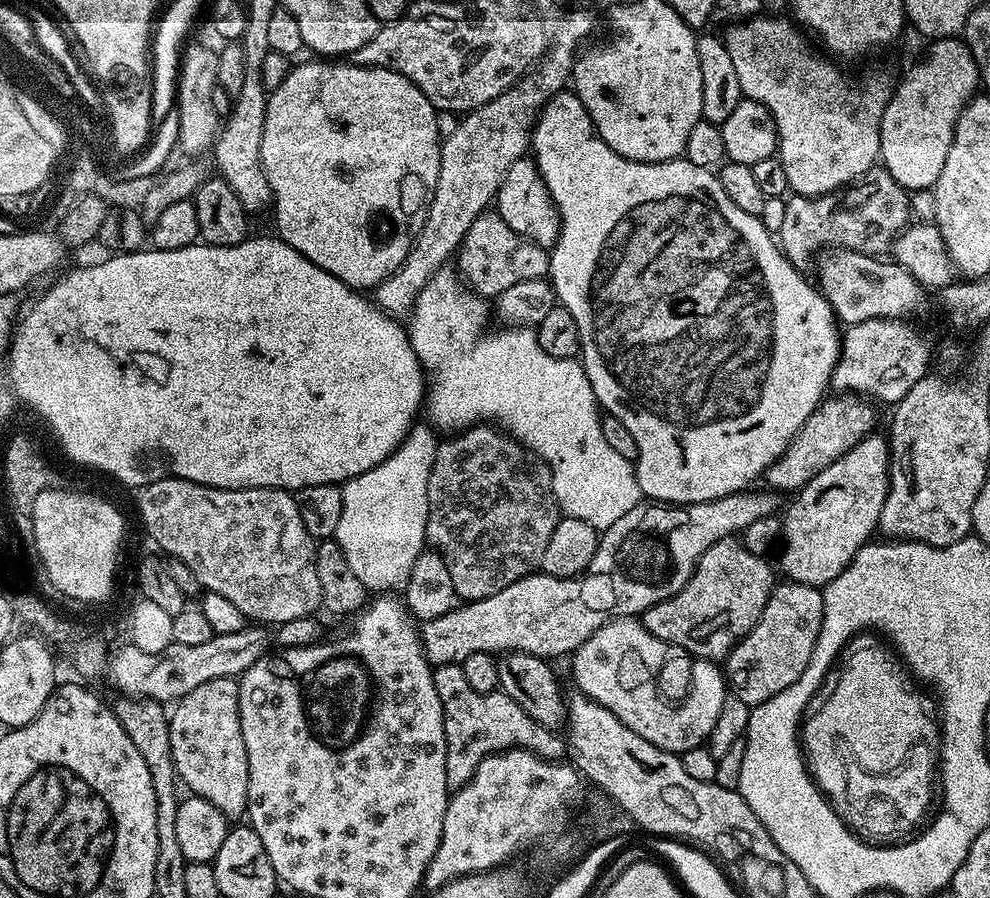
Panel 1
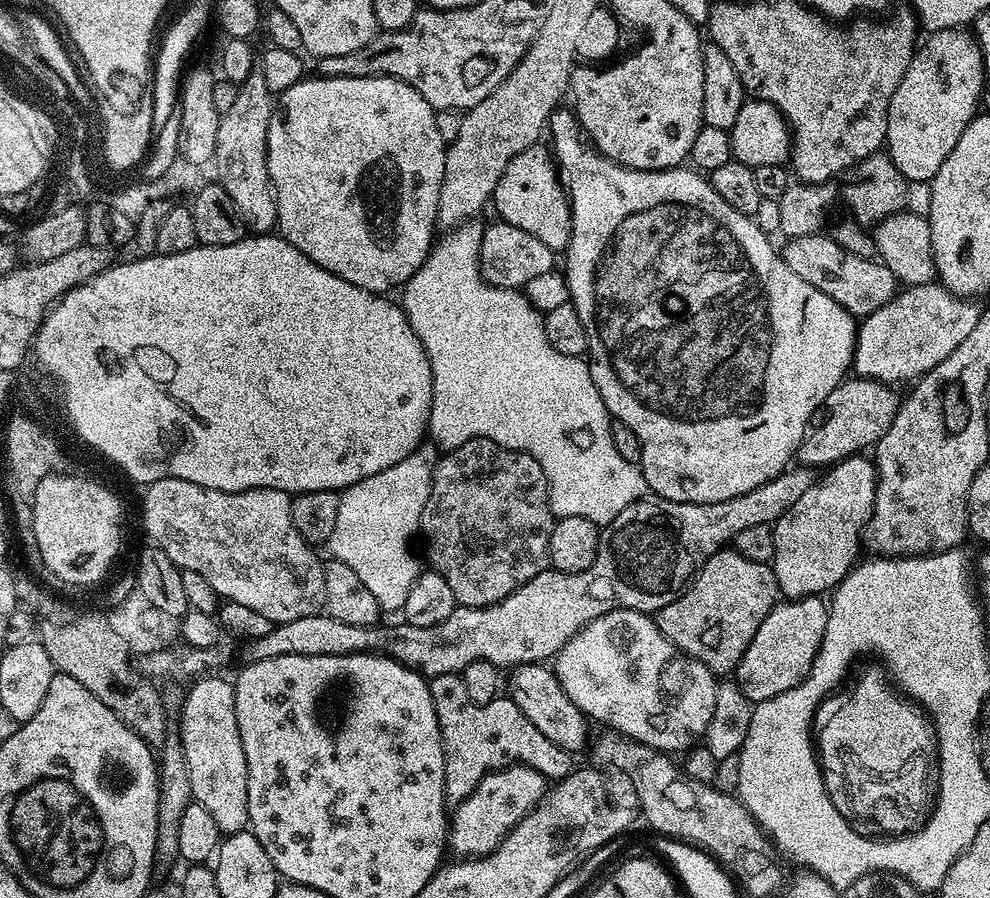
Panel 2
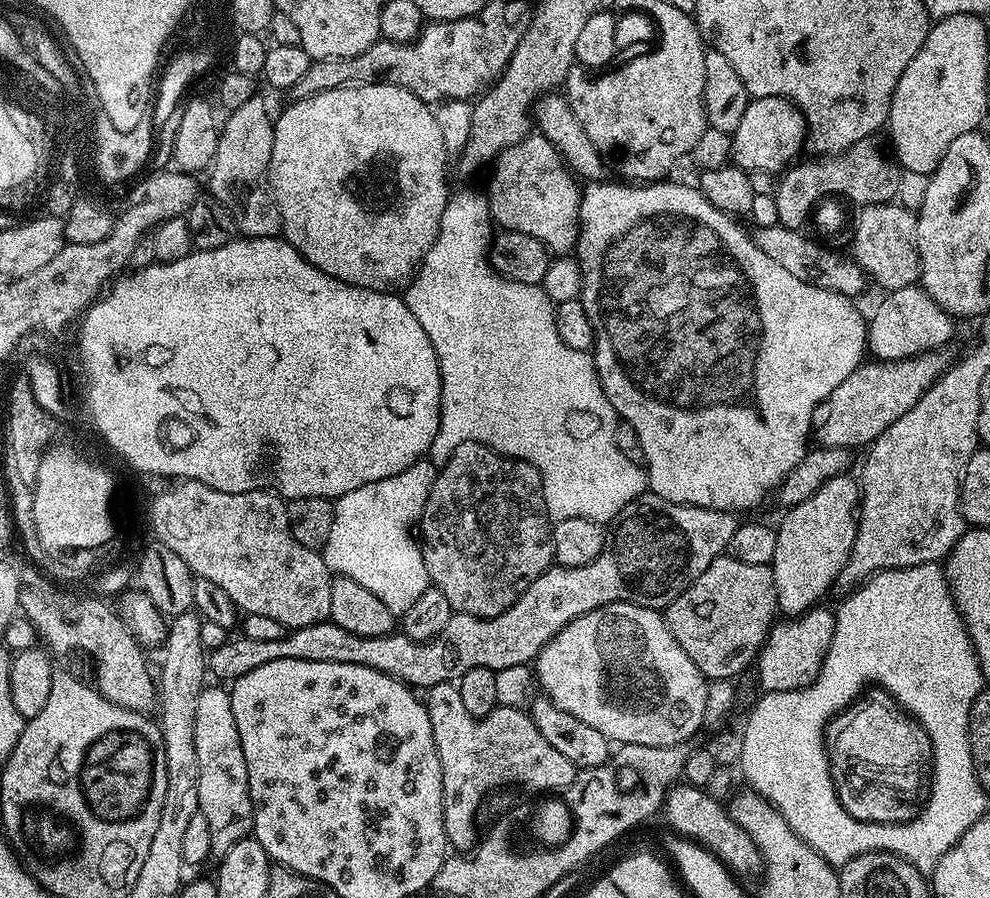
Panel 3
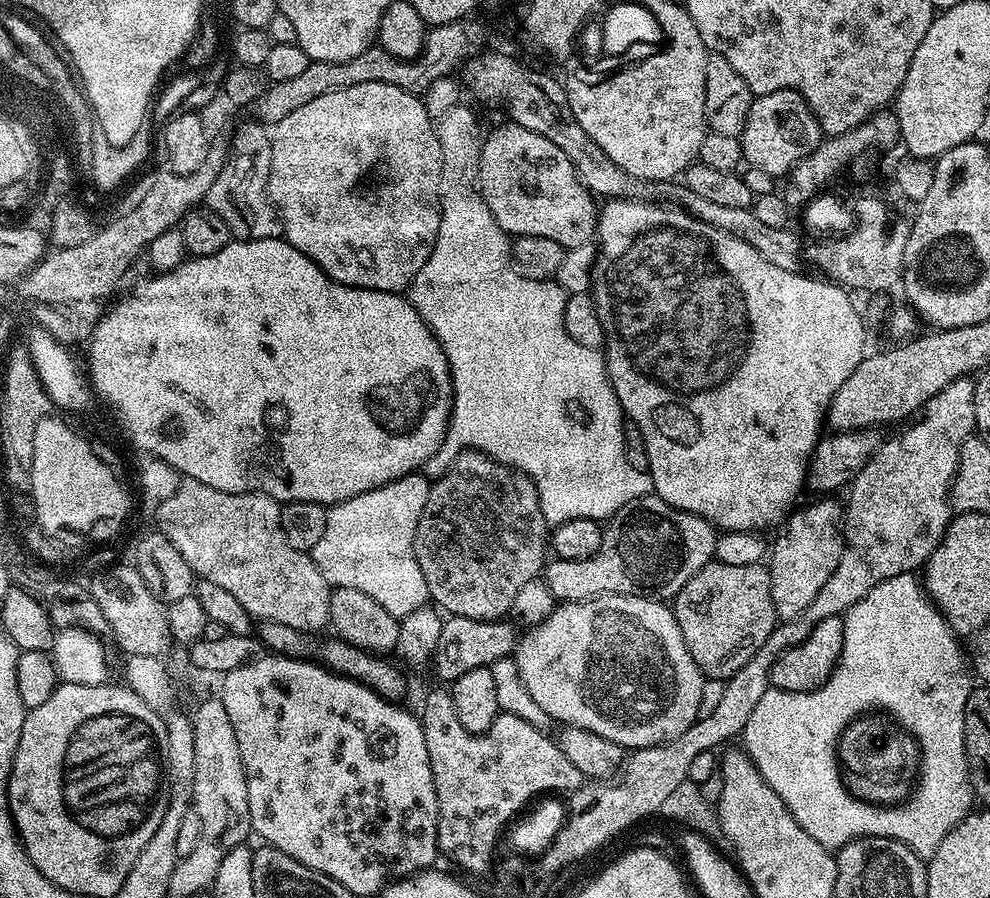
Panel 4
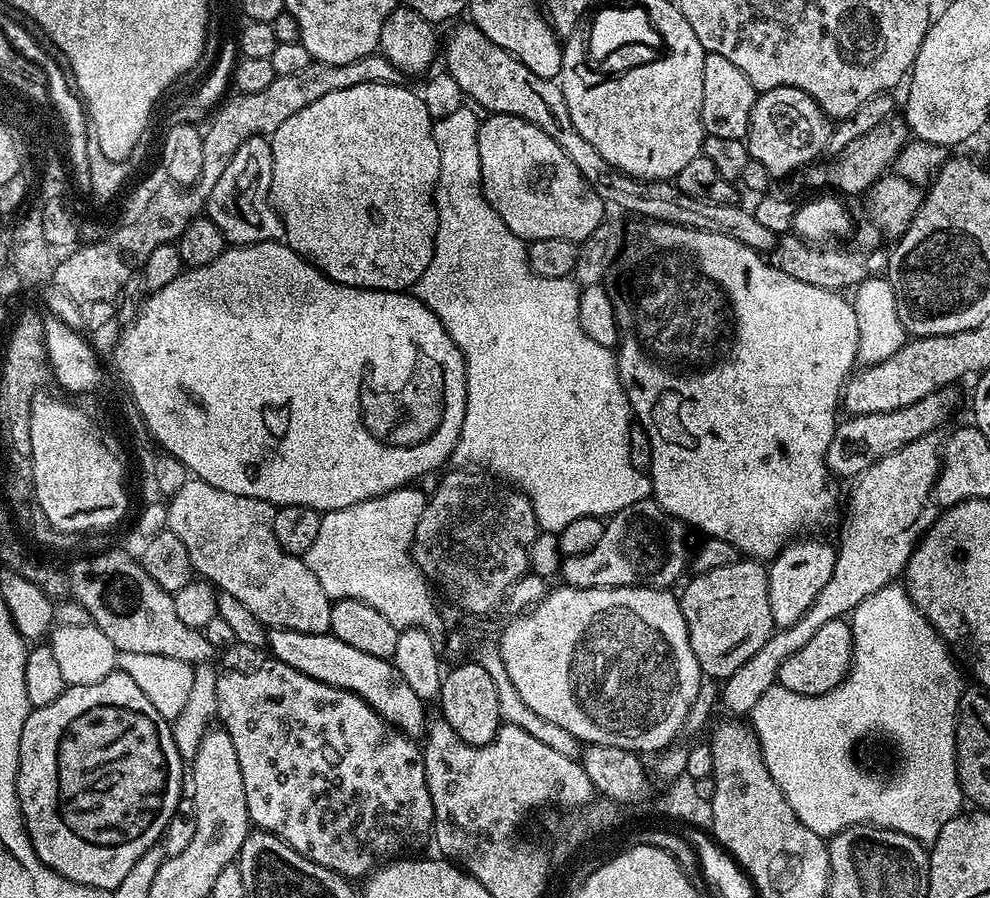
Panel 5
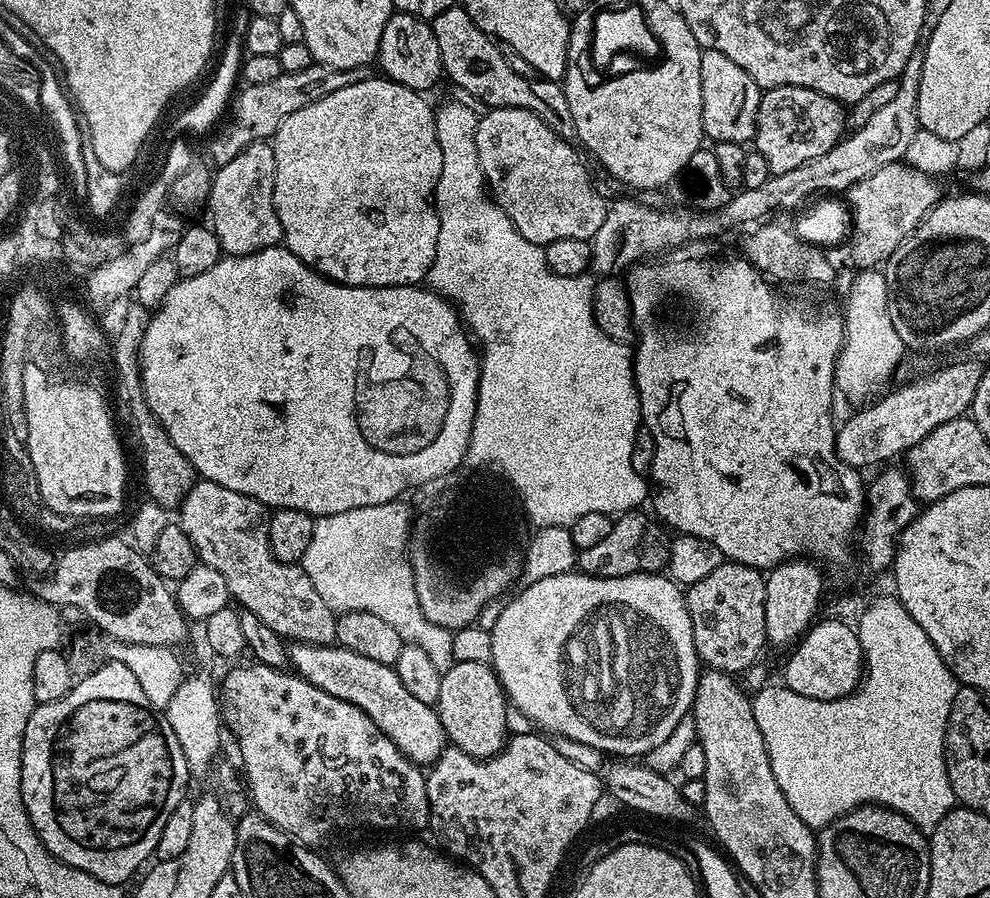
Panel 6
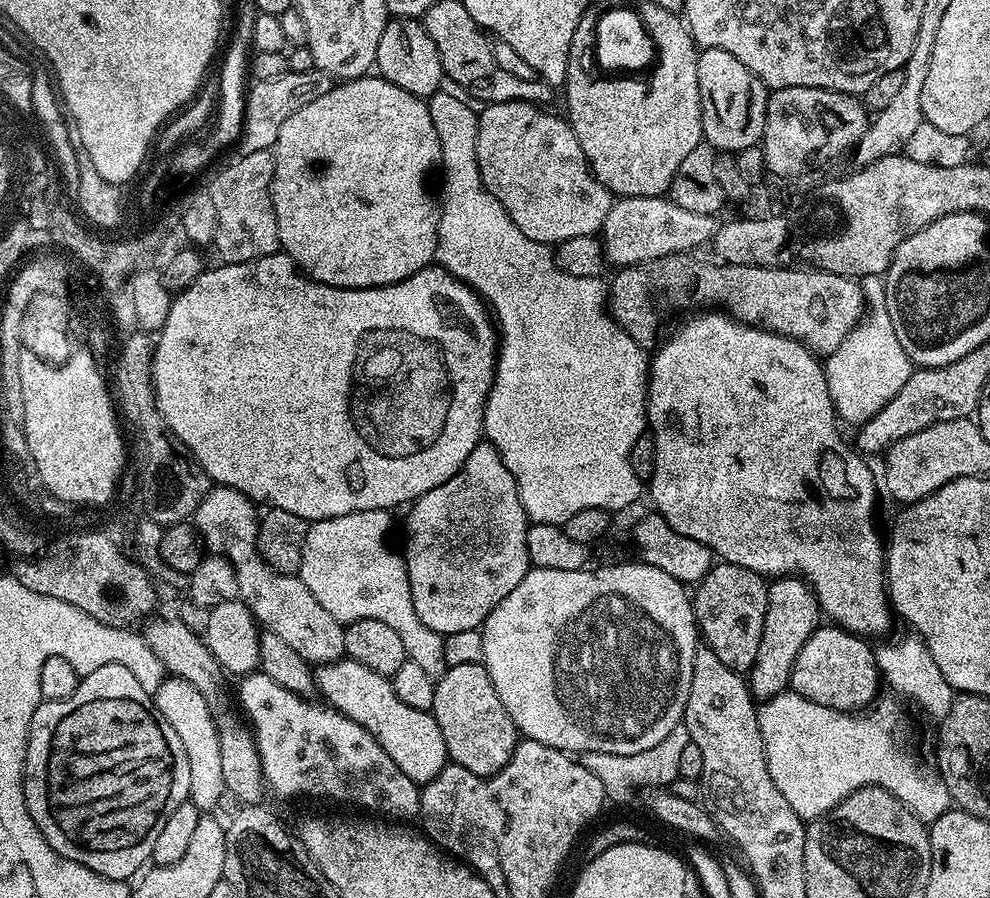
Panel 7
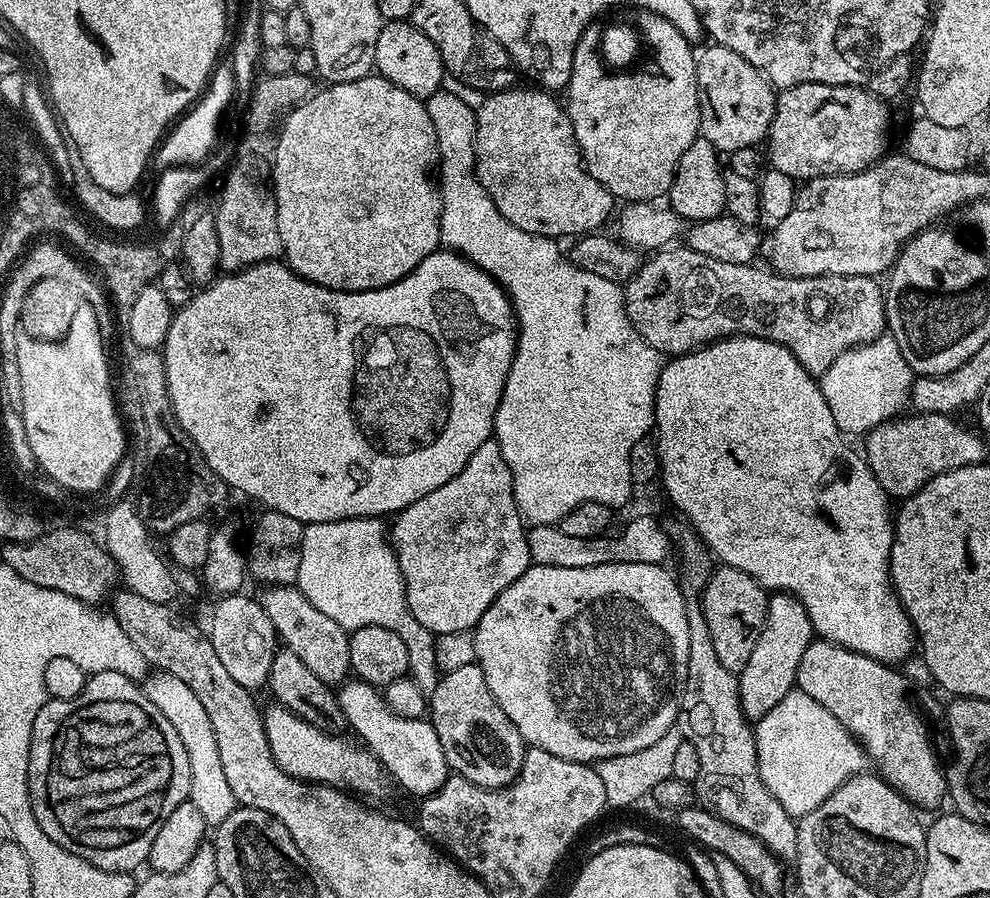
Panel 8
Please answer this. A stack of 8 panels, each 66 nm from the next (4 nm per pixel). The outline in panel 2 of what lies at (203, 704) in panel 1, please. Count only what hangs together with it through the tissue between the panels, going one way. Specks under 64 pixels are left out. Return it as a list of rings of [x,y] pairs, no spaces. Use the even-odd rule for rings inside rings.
[[[204,674],[182,700],[179,709],[180,745],[186,754],[186,766],[190,770],[190,790],[195,803],[206,806],[220,827],[221,833],[243,832],[249,827],[248,822],[248,767],[246,754],[242,750],[242,738],[238,734],[238,718],[234,710],[234,684],[231,679],[223,680],[220,674]]]

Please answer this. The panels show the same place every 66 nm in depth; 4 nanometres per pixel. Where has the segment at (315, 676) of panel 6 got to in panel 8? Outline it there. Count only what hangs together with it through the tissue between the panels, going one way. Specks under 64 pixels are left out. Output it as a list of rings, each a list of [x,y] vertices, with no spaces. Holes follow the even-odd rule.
[[[355,678],[339,685],[336,701],[340,703],[347,725],[361,736],[359,739],[368,751],[378,753],[381,764],[388,769],[389,777],[395,783],[397,780],[410,795],[415,798],[429,796],[448,781],[448,759],[442,750],[442,742],[438,742],[431,719],[402,718],[394,714],[377,685]]]

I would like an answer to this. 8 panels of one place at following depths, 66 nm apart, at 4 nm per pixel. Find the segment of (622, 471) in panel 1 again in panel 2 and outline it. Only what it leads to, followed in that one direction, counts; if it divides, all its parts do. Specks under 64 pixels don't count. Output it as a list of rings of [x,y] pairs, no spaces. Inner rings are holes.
[[[465,222],[458,225],[457,228],[451,229],[445,235],[448,237],[441,244],[439,241],[428,253],[428,257],[424,259],[424,265],[408,279],[407,285],[403,289],[403,292],[405,291],[404,300],[402,299],[404,313],[414,334],[418,334],[418,338],[426,350],[432,371],[432,405],[428,415],[427,435],[430,437],[431,443],[435,444],[441,453],[454,450],[458,446],[462,446],[462,442],[475,440],[476,437],[481,436],[487,440],[498,442],[503,448],[530,454],[530,458],[534,458],[546,474],[553,517],[590,518],[590,522],[607,526],[614,518],[618,518],[618,514],[622,514],[622,510],[626,510],[626,506],[644,499],[648,492],[644,473],[640,471],[639,464],[626,462],[626,458],[622,458],[622,454],[618,454],[618,449],[614,447],[613,417],[609,416],[606,406],[602,402],[602,394],[598,394],[598,386],[594,386],[594,378],[588,369],[587,359],[579,356],[567,356],[554,350],[554,346],[550,346],[544,333],[544,317],[537,312],[523,291],[515,288],[499,288],[484,281],[484,276],[480,273],[480,242],[485,225],[476,223],[480,222]]]

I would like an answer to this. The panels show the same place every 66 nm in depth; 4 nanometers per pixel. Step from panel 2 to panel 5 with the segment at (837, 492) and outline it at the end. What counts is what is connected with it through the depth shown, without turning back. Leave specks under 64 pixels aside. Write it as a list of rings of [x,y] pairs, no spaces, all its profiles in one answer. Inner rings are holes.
[[[797,538],[789,542],[767,565],[770,618],[776,628],[794,626],[794,622],[810,610],[810,602],[818,598],[822,586],[830,582],[830,574],[834,574],[836,548],[824,540],[808,539],[812,538]]]

